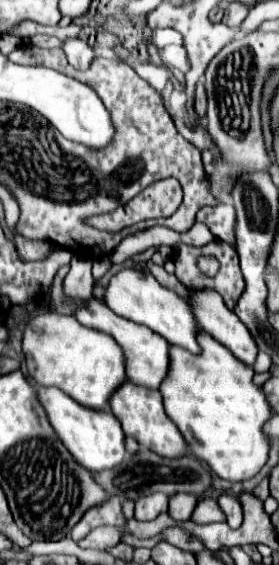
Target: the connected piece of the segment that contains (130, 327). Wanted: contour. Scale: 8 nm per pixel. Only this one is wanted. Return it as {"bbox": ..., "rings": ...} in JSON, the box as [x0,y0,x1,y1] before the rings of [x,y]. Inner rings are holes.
{"bbox":[74,298,170,390],"rings":[[[90,298],[84,308],[76,310],[74,316],[82,326],[88,326],[88,328],[94,328],[98,332],[104,332],[104,334],[112,336],[122,346],[126,362],[128,362],[128,378],[134,384],[144,386],[144,388],[152,388],[152,390],[160,388],[160,384],[164,382],[164,378],[168,374],[168,368],[170,368],[170,352],[168,352],[170,344],[160,334],[152,332],[150,328],[146,328],[142,324],[134,324],[134,322],[114,314],[106,304],[102,304],[96,298]]]}

